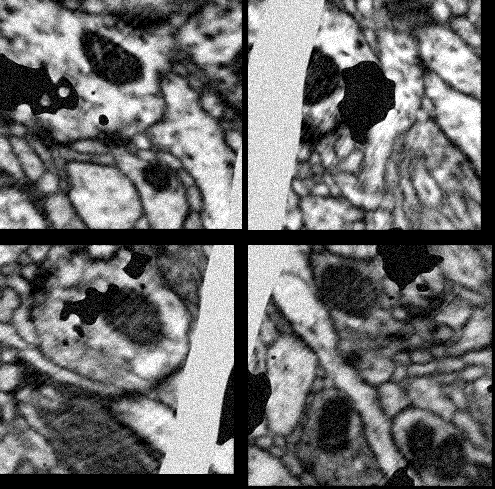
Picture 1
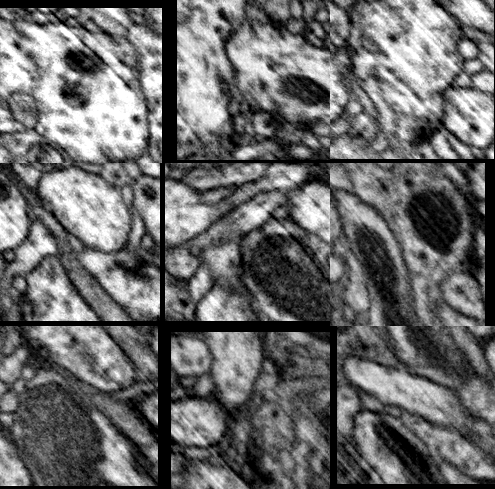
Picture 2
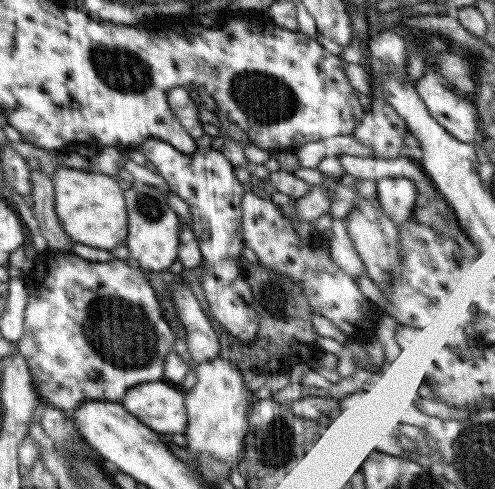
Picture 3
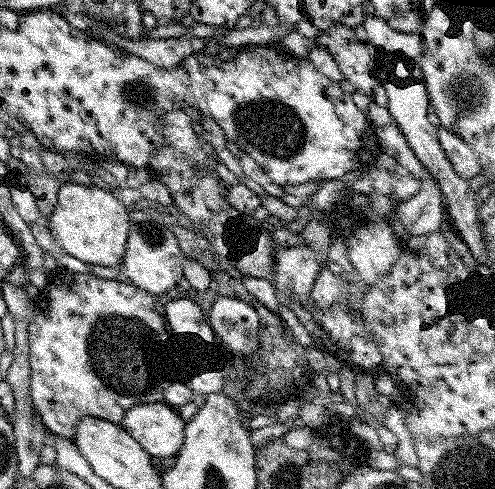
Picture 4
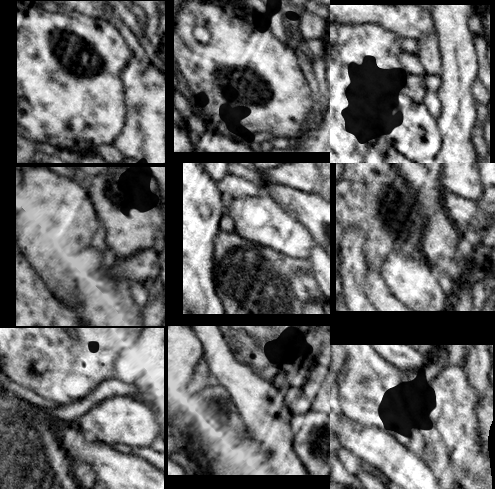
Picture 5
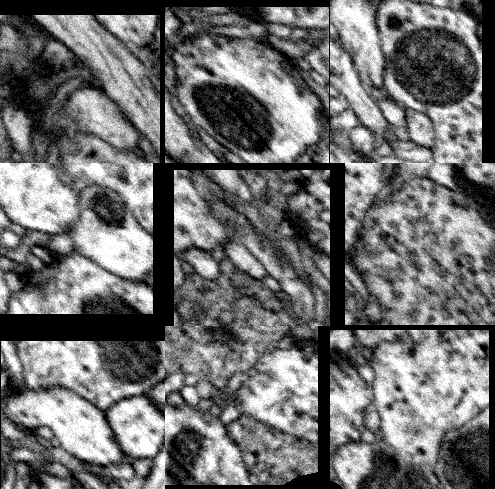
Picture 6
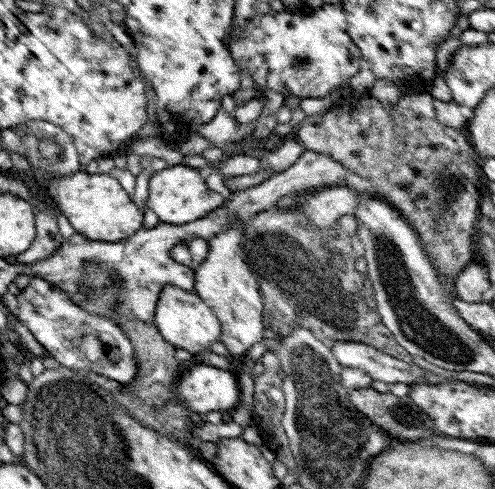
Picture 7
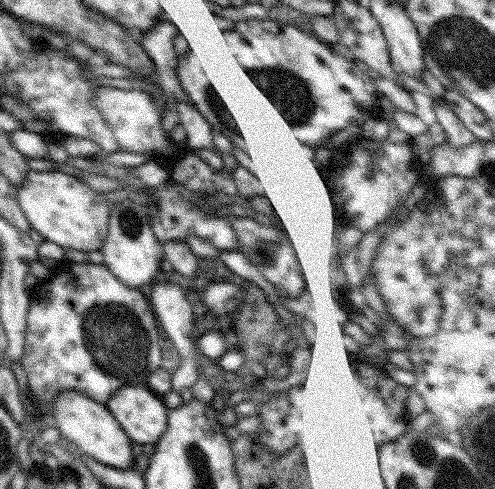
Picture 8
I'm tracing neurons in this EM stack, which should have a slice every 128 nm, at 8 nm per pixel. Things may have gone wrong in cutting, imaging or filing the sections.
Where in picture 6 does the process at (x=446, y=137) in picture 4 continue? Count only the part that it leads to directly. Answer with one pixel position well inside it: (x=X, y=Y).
(x=421, y=131)

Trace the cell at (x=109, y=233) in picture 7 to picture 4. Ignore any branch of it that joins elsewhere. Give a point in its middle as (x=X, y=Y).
(x=90, y=224)

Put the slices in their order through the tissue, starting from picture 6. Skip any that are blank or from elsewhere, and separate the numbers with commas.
6, 8, 4, 3, 1, 5, 2, 7

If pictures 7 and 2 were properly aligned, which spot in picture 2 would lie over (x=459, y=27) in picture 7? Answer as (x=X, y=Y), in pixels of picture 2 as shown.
(x=469, y=69)

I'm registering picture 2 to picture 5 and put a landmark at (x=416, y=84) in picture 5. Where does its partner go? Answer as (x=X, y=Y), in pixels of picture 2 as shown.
(x=466, y=69)

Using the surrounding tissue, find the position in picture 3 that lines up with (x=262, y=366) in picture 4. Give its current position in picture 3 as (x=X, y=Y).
(x=255, y=338)

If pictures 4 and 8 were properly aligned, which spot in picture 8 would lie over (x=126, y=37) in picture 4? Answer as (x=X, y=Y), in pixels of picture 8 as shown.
(x=84, y=26)

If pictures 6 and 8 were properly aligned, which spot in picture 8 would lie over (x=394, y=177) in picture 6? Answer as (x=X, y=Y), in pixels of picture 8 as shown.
(x=425, y=166)

